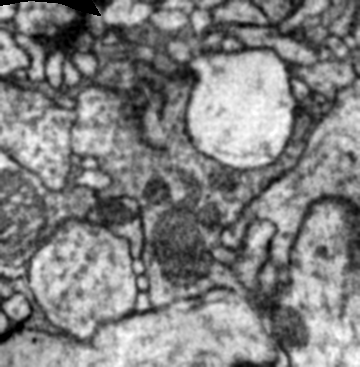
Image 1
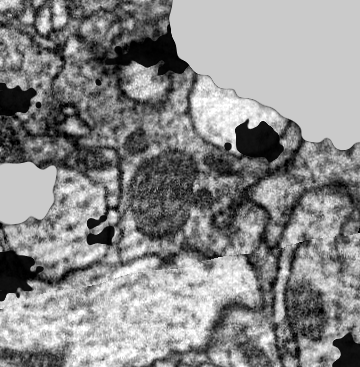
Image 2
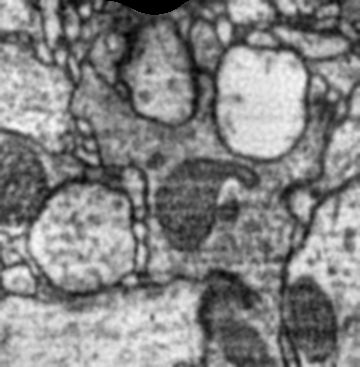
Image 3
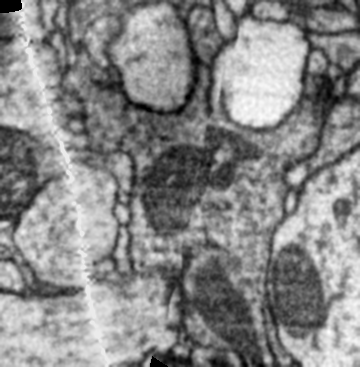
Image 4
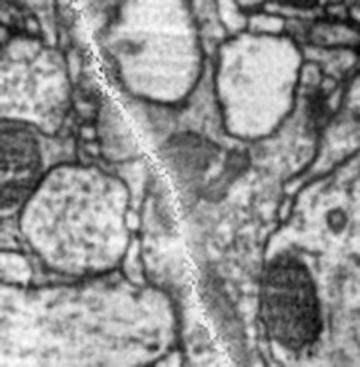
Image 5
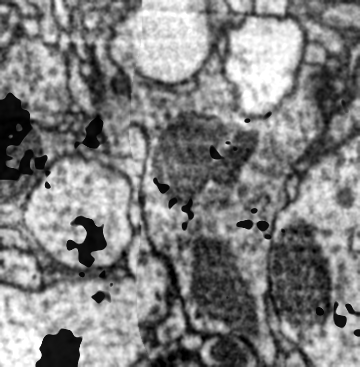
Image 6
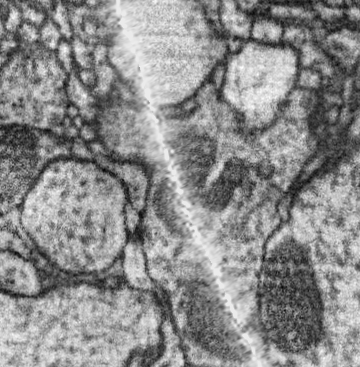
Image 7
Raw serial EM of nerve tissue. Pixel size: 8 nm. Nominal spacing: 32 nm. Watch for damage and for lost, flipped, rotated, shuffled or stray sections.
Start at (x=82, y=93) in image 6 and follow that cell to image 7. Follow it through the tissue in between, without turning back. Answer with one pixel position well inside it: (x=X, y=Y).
(x=80, y=95)

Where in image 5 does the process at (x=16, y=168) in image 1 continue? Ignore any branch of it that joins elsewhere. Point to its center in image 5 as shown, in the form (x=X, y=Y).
(x=1, y=166)

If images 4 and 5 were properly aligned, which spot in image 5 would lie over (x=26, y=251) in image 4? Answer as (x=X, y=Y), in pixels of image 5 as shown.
(x=32, y=240)

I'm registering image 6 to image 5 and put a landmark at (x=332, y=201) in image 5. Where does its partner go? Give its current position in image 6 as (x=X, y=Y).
(x=340, y=178)

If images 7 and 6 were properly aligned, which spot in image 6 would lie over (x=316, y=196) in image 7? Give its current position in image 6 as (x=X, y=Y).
(x=323, y=173)

